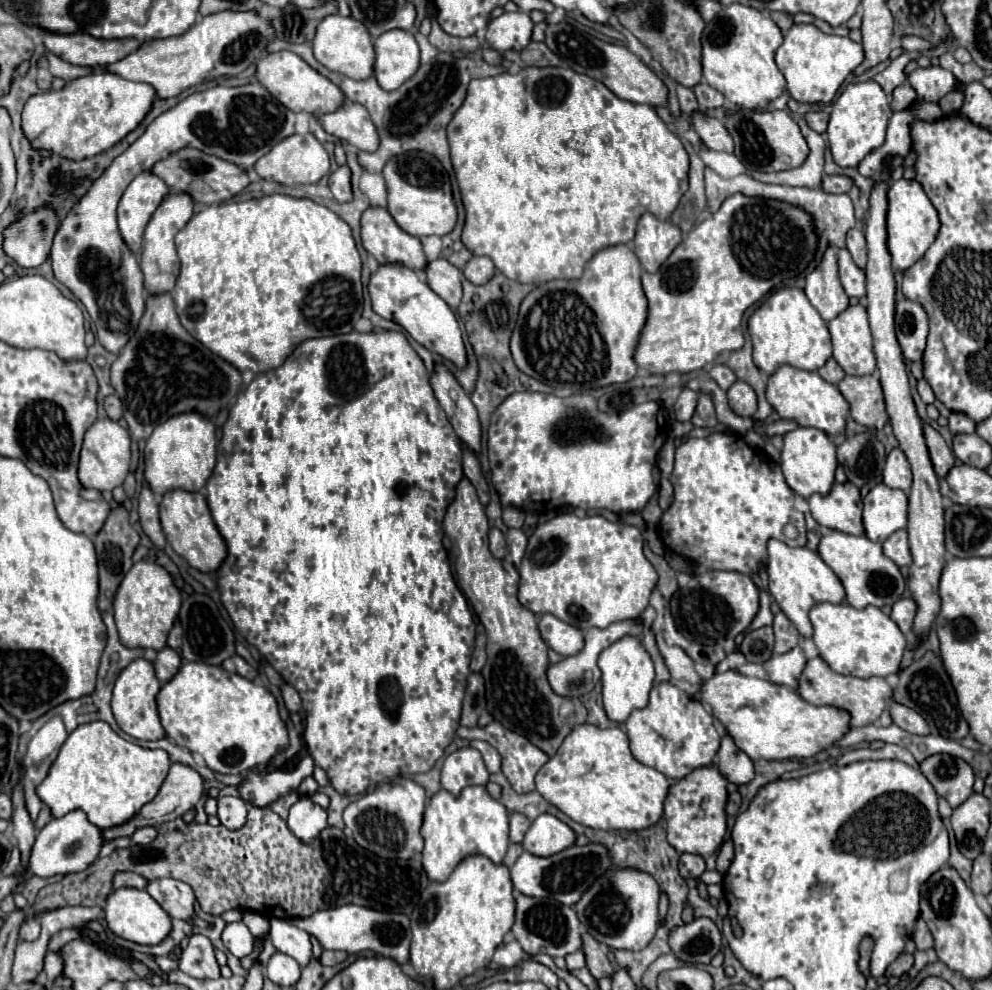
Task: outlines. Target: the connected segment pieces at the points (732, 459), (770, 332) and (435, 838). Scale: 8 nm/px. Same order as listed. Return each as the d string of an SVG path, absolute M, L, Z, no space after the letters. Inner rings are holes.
M723 431L723 433L711 433L703 439L687 439L677 451L675 451L675 467L673 467L673 473L671 473L671 485L673 485L673 501L669 505L667 511L663 511L663 517L661 517L661 523L659 523L659 537L663 539L665 547L669 551L675 551L675 553L681 553L685 555L687 559L693 559L693 563L699 565L699 571L711 571L711 569L725 569L725 571L739 571L739 573L745 573L745 575L751 575L755 577L759 573L759 569L763 565L767 565L767 541L769 539L779 539L791 547L803 547L805 545L805 535L807 535L807 529L805 529L805 519L803 519L803 513L797 513L793 509L793 503L795 503L795 497L793 497L793 491L791 487L785 483L785 477L781 473L781 467L779 463L771 461L767 455L763 453L757 453L755 449L751 449L743 437L735 435L735 433L729 433L729 431ZM787 523L793 523L799 531L797 539L787 539L783 537L783 527ZM707 549L711 549L713 557L707 557L707 559L713 559L713 561L703 561L705 557L701 553L707 553Z
M783 287L769 295L749 317L747 329L753 341L753 361L767 375L771 375L779 365L817 371L831 357L831 337L827 323L799 287Z
M469 785L459 795L439 789L425 809L421 835L425 839L423 867L429 879L445 881L463 857L485 855L495 863L503 861L509 845L509 813L483 785Z

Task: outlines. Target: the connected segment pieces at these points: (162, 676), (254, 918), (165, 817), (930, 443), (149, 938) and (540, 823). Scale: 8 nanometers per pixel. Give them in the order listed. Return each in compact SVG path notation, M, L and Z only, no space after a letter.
M165 647L165 649L161 649L161 651L157 653L157 659L155 659L153 665L155 665L157 679L159 679L161 683L167 683L167 681L177 673L177 669L179 669L179 665L181 665L181 657L179 657L179 653L177 653L175 649Z
M243 911L243 919L241 919L249 931L253 933L255 939L267 939L269 935L269 919L255 913L255 911Z
M179 763L171 765L171 769L169 769L169 773L167 773L167 777L165 777L165 781L163 781L163 785L161 785L161 789L159 789L159 793L155 795L153 801L145 803L143 809L141 809L133 819L125 821L125 823L121 823L121 825L115 825L115 827L101 829L103 843L115 841L115 839L119 839L119 837L131 837L131 835L135 833L135 829L145 827L145 825L163 825L165 821L173 821L173 819L177 819L177 817L183 817L183 815L203 797L203 791L205 791L203 779L201 779L201 775L199 775L195 769L191 769L191 767L187 767L187 765L179 765Z
M923 423L923 435L925 435L925 443L927 443L929 457L931 457L937 477L945 477L949 473L949 469L955 465L955 457L953 457L951 449L943 441L943 437L927 423Z
M115 889L109 897L107 897L107 905L105 905L105 919L109 929L127 939L127 941L135 941L139 945L159 945L173 929L171 925L171 917L169 913L147 893L141 889Z
M549 813L539 815L531 823L531 827L523 839L525 851L529 851L531 855L537 855L537 857L551 857L551 855L571 847L573 843L575 843L573 829Z

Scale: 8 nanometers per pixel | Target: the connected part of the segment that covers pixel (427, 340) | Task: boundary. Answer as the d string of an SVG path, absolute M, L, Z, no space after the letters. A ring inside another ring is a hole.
M403 263L379 265L379 269L371 273L367 289L369 289L369 297L377 315L399 323L425 349L435 351L441 357L447 357L459 367L465 365L467 361L465 345L463 345L459 323L451 307L435 291L431 291L431 287L423 281L423 277L417 271L405 267Z

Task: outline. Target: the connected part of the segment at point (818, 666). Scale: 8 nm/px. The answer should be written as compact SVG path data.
M809 659L803 673L799 675L799 695L811 703L811 705L835 705L851 713L851 727L865 727L879 719L881 711L887 707L887 701L891 697L891 687L884 677L853 677L853 675L841 675L829 669L829 665L821 659Z

